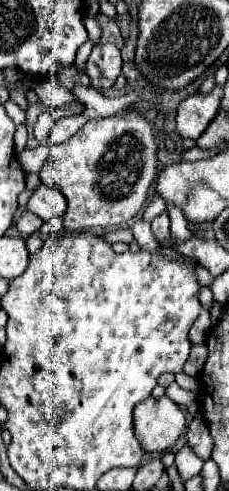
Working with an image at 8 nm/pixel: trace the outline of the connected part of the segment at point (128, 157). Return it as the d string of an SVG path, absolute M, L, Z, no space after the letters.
M130 111L86 121L68 141L50 145L50 157L40 175L44 183L58 187L68 199L64 213L66 231L104 229L128 223L140 213L156 175L154 127L142 115Z

